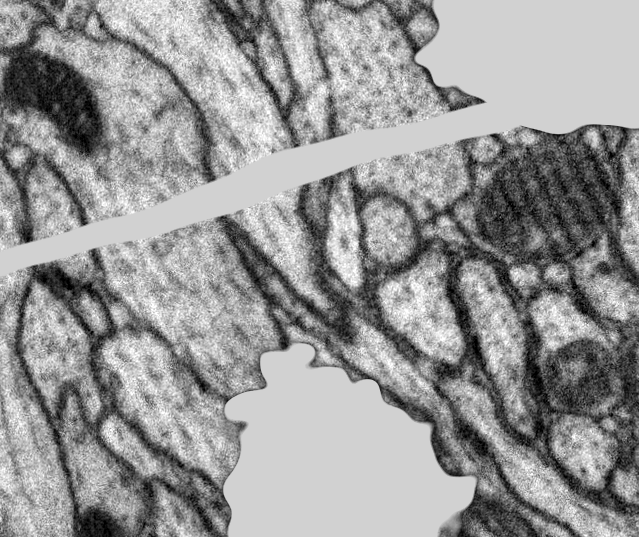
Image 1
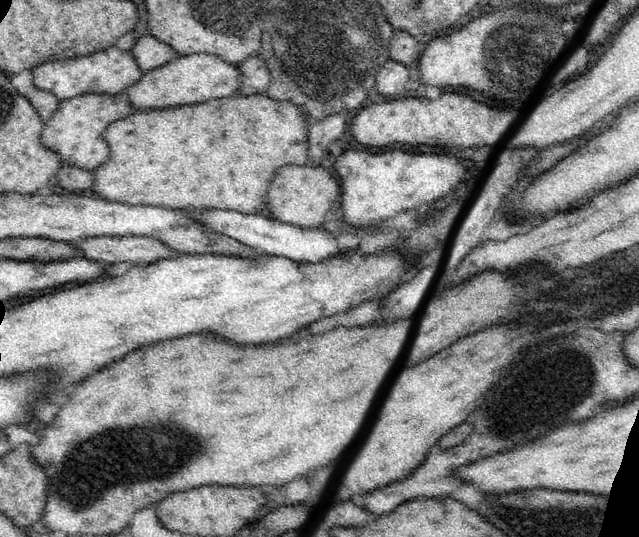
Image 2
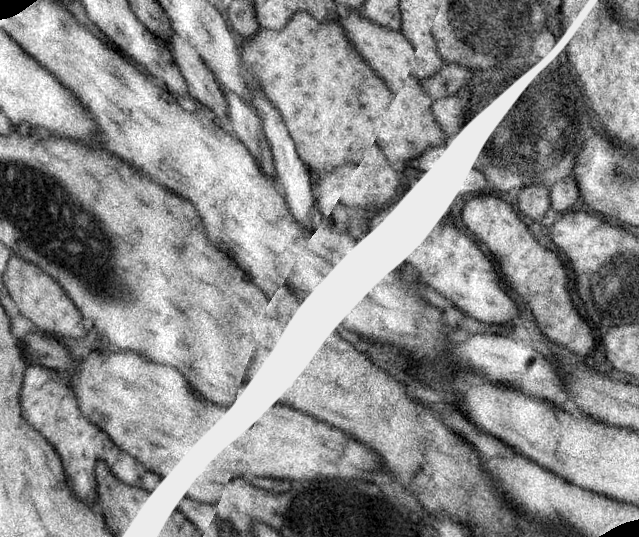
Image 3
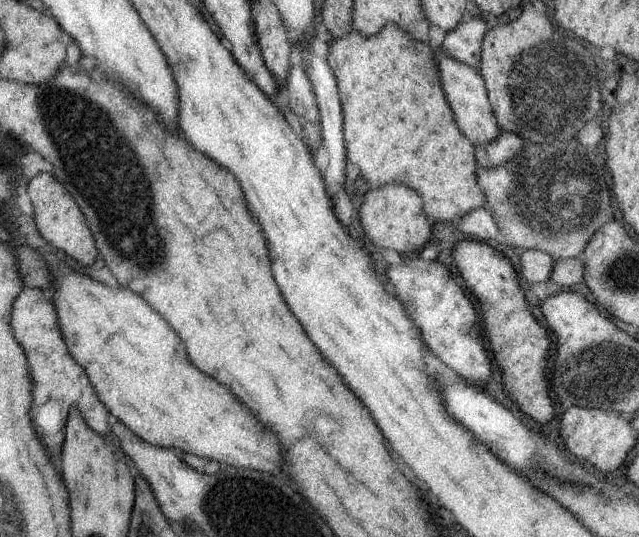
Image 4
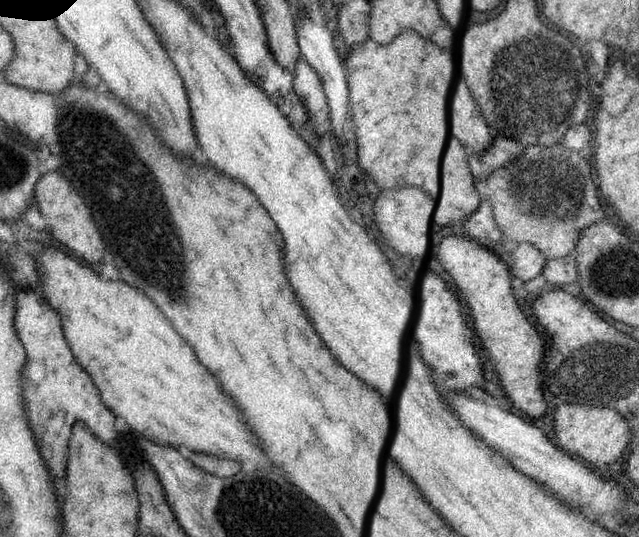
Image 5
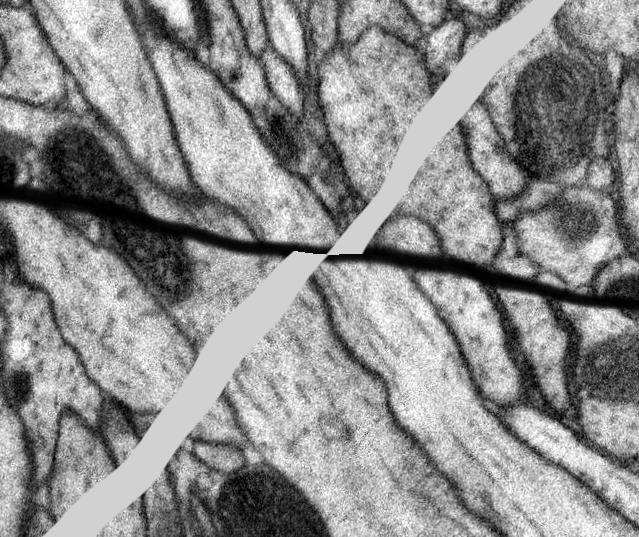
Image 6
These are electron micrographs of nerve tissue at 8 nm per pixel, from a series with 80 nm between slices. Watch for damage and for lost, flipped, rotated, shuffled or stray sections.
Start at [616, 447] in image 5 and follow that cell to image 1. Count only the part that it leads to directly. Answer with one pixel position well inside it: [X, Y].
[587, 455]

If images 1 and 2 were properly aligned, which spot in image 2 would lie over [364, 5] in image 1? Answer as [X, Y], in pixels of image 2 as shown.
[103, 146]

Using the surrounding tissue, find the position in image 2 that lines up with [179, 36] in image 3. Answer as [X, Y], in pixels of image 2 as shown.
[62, 238]

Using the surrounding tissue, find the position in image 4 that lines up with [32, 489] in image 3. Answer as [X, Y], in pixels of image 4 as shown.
[2, 407]

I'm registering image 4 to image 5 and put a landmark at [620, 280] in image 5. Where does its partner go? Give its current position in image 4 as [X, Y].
[630, 282]

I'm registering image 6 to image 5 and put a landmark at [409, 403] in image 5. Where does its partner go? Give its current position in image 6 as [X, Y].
[440, 403]

